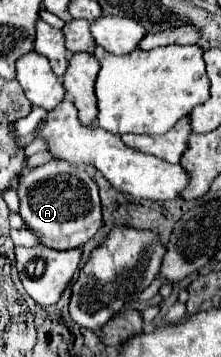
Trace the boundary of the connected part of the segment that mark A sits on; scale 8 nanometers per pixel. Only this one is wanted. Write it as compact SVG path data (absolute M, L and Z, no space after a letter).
M51 160L43 166L27 170L19 180L21 218L27 228L41 238L41 244L53 250L71 250L83 246L101 228L101 200L93 178L63 160Z

